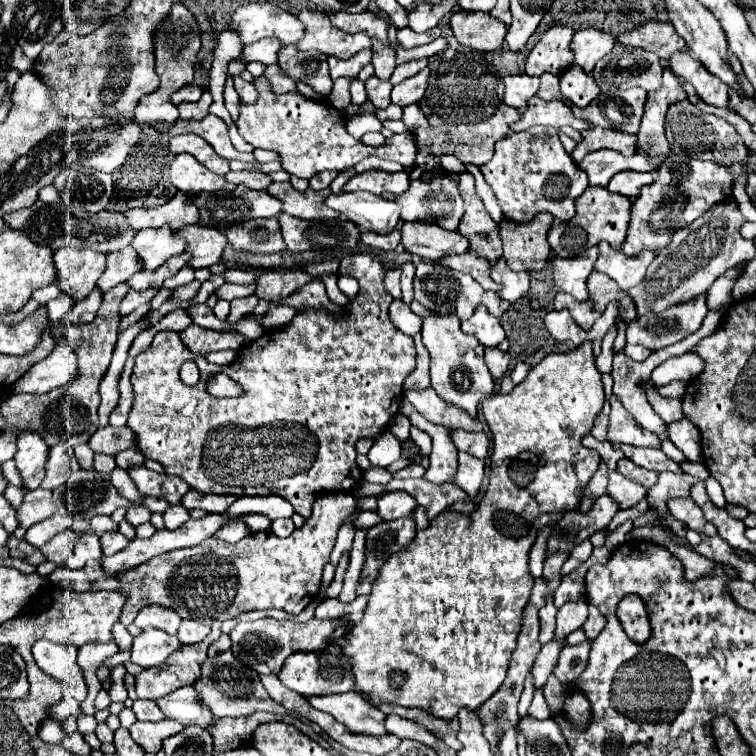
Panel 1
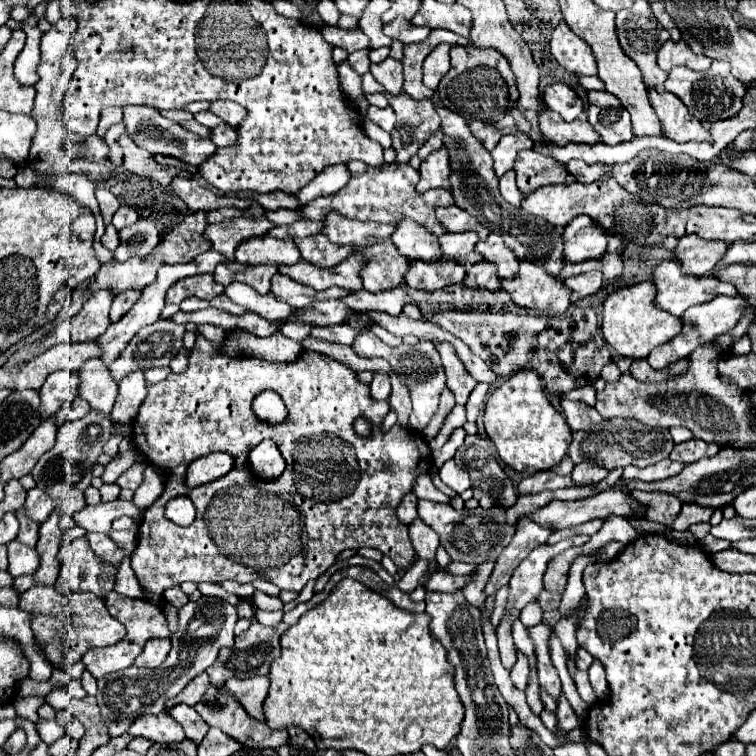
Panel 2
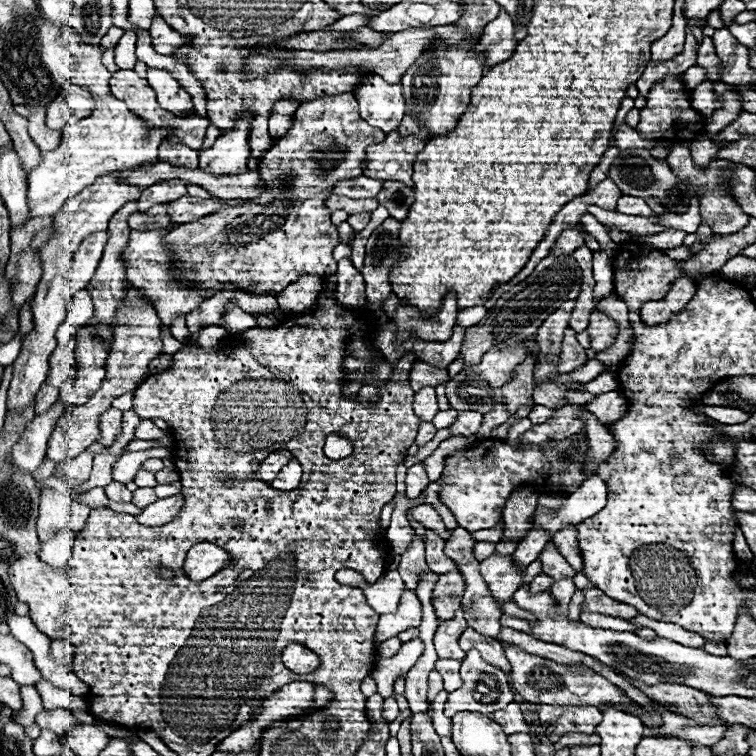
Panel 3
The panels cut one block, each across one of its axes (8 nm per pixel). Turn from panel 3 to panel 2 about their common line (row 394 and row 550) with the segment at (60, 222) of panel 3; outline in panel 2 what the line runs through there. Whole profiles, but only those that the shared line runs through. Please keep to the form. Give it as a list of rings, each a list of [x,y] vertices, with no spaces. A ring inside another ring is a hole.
[[[12,540],[8,544],[8,560],[10,560],[8,572],[14,578],[24,576],[24,574],[34,574],[38,564],[40,564],[38,552],[26,544],[20,544],[18,540]]]

